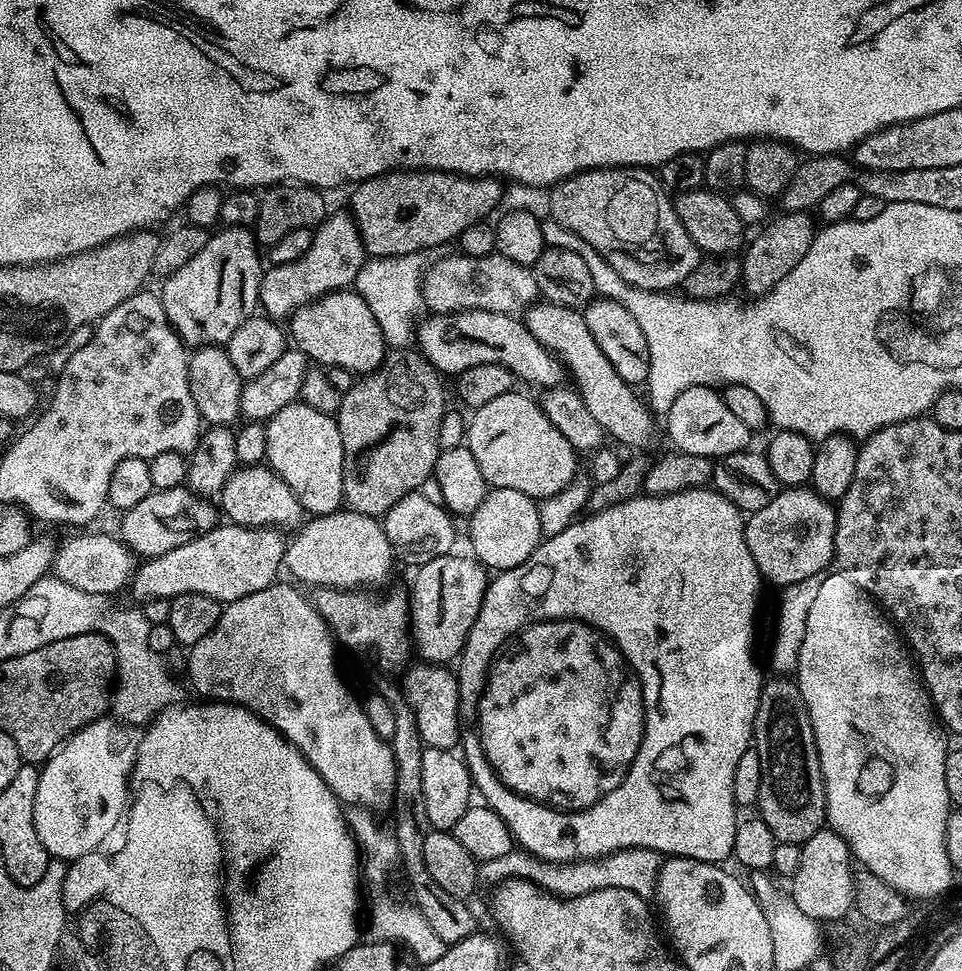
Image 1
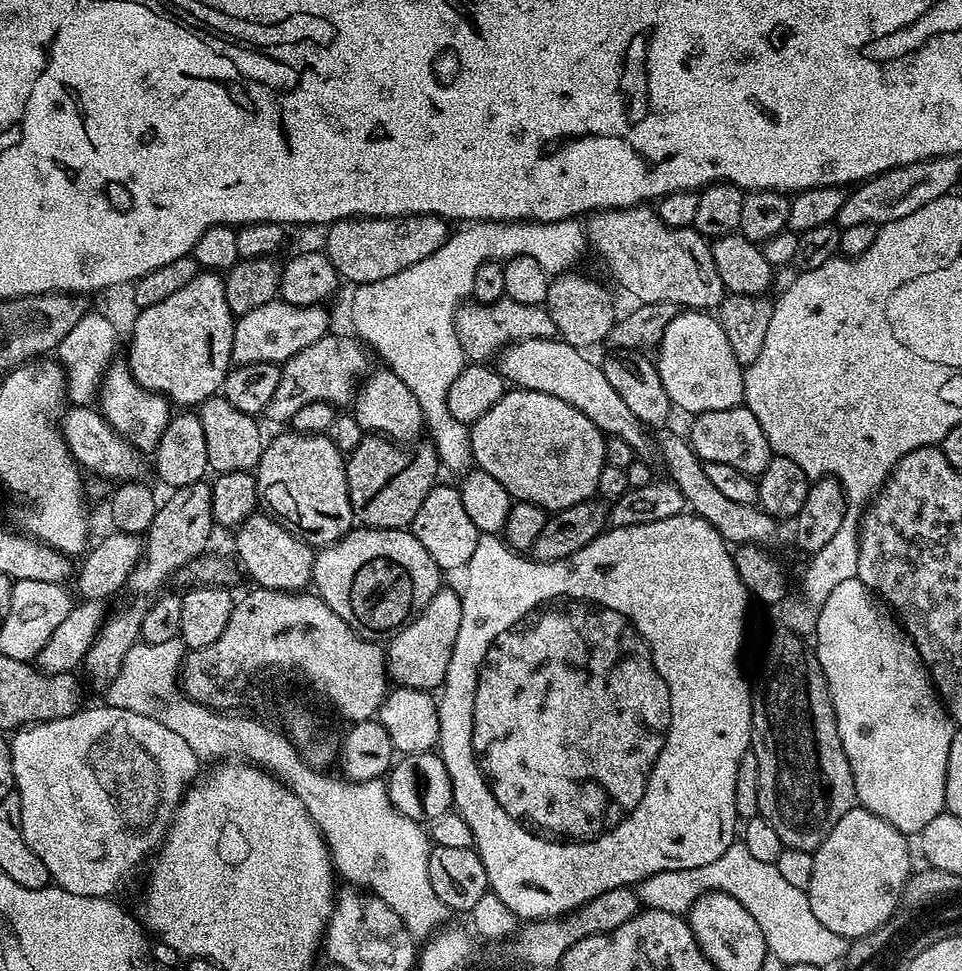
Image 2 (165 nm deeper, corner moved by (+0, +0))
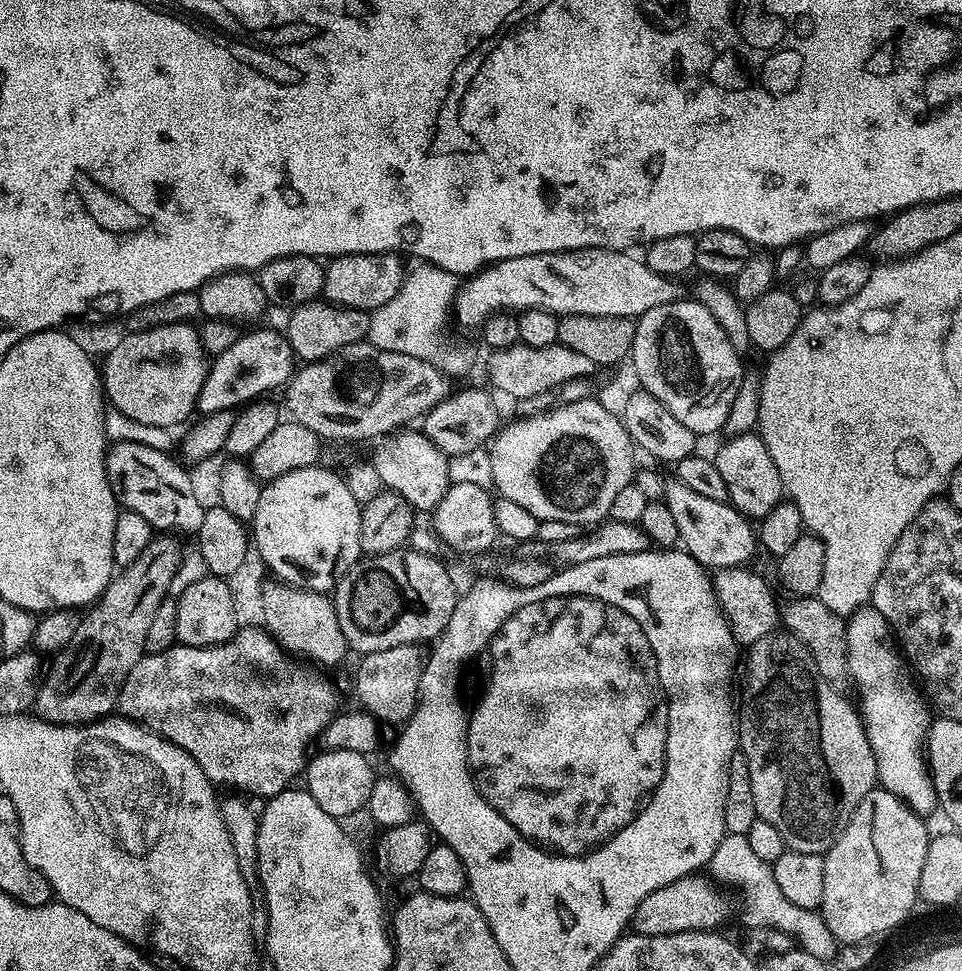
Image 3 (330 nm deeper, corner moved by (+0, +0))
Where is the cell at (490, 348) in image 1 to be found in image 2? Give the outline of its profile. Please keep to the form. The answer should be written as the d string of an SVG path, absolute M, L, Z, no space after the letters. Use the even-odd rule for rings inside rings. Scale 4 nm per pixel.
M530 338L519 340L517 344L509 344L499 353L498 371L509 385L526 390L538 390L542 394L554 394L554 398L562 398L562 402L570 402L594 426L598 426L601 432L609 437L616 437L627 442L637 457L642 461L655 457L658 452L658 444L649 429L641 420L634 418L634 414L622 402L618 390L610 386L606 379L603 367L599 363L587 360L581 349L570 346L559 338Z

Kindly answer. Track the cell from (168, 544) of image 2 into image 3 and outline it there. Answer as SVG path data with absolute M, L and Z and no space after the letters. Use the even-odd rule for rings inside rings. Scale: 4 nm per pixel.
M172 534L153 535L150 546L146 546L146 550L142 550L141 556L130 562L128 568L113 575L99 600L83 613L74 638L70 638L63 652L53 659L56 661L52 669L49 672L47 669L43 677L34 709L41 720L49 720L52 724L91 724L93 720L103 720L117 711L120 691L130 670L134 670L134 666L138 666L140 659L146 655L146 633L154 622L154 613L171 593L168 591L180 572L180 544L176 540L179 539Z

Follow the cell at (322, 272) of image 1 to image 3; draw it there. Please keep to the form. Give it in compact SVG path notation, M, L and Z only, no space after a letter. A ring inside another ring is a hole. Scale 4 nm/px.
M256 328L253 332L245 331L234 342L222 350L209 363L206 382L202 382L200 397L196 403L201 413L230 411L251 404L252 401L267 397L268 392L283 389L291 380L294 371L292 347L289 346L283 331L275 332L272 328Z

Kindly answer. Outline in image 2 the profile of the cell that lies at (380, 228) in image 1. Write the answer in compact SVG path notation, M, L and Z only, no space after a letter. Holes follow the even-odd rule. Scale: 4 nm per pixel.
M370 216L339 220L327 225L328 237L324 240L322 251L330 258L336 275L349 285L382 282L390 274L430 258L438 246L447 242L450 235L449 221L441 216Z

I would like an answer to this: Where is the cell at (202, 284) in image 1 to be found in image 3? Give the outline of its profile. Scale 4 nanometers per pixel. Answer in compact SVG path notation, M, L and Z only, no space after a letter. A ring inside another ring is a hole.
M191 323L167 324L141 332L128 332L114 350L103 357L102 383L107 401L113 409L121 411L129 418L134 418L143 425L175 429L191 412L197 411L196 403L202 390L202 382L206 382L206 374L210 363L204 351L204 343L200 333Z

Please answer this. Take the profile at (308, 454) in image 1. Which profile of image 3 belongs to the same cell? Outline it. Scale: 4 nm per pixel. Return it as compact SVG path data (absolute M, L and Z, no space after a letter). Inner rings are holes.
M311 464L302 470L290 470L288 474L282 474L278 478L267 481L260 489L258 506L254 510L254 518L250 521L250 540L257 544L259 553L262 554L262 562L265 563L267 571L277 580L283 580L286 584L292 584L295 588L302 588L309 592L331 593L339 584L340 579L351 570L357 560L361 559L362 551L360 549L360 513L362 506L350 494L350 486L346 486L343 475L339 471L331 472L320 464Z

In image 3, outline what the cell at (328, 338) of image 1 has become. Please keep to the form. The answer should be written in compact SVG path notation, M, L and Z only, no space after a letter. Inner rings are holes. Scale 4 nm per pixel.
M397 430L385 437L376 454L372 456L381 485L408 501L415 511L433 511L449 485L449 459L434 446L432 439L423 431Z

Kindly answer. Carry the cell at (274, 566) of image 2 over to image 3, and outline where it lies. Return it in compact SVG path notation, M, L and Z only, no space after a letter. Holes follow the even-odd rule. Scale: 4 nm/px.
M268 578L262 584L262 603L263 627L280 641L286 652L299 654L313 661L321 660L316 661L321 665L340 664L344 655L349 655L350 649L342 634L342 626L338 626L338 614L331 595L309 592L286 584L283 580Z

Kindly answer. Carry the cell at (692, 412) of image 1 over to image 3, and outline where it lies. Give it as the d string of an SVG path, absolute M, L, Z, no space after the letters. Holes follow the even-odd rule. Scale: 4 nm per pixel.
M755 431L729 435L725 440L725 444L714 453L714 459L718 474L722 474L726 481L728 500L732 507L738 509L741 516L749 518L770 514L770 510L780 504L785 491L778 466L774 466L774 458L770 458L770 450L766 450L764 440Z

